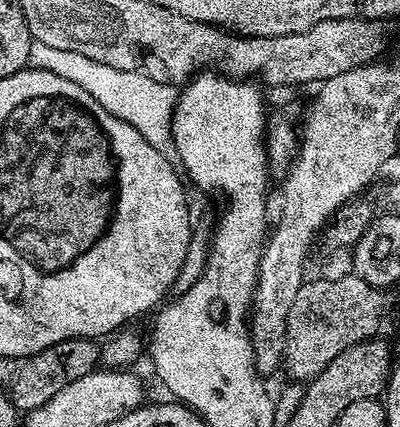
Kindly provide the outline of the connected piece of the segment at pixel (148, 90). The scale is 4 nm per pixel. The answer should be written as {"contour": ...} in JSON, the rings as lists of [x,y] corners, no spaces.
{"contour":[[[33,42],[29,66],[35,70],[55,72],[55,76],[63,76],[63,80],[71,80],[71,84],[79,84],[83,92],[95,96],[111,116],[119,116],[151,148],[160,154],[168,155],[173,150],[173,109],[177,106],[178,87],[168,86],[159,80],[151,80],[151,76],[139,72],[127,72],[119,68],[111,68],[111,64],[99,64],[99,60],[91,60],[91,56],[83,56],[83,52],[66,52],[64,48],[51,48],[51,44]]]}

